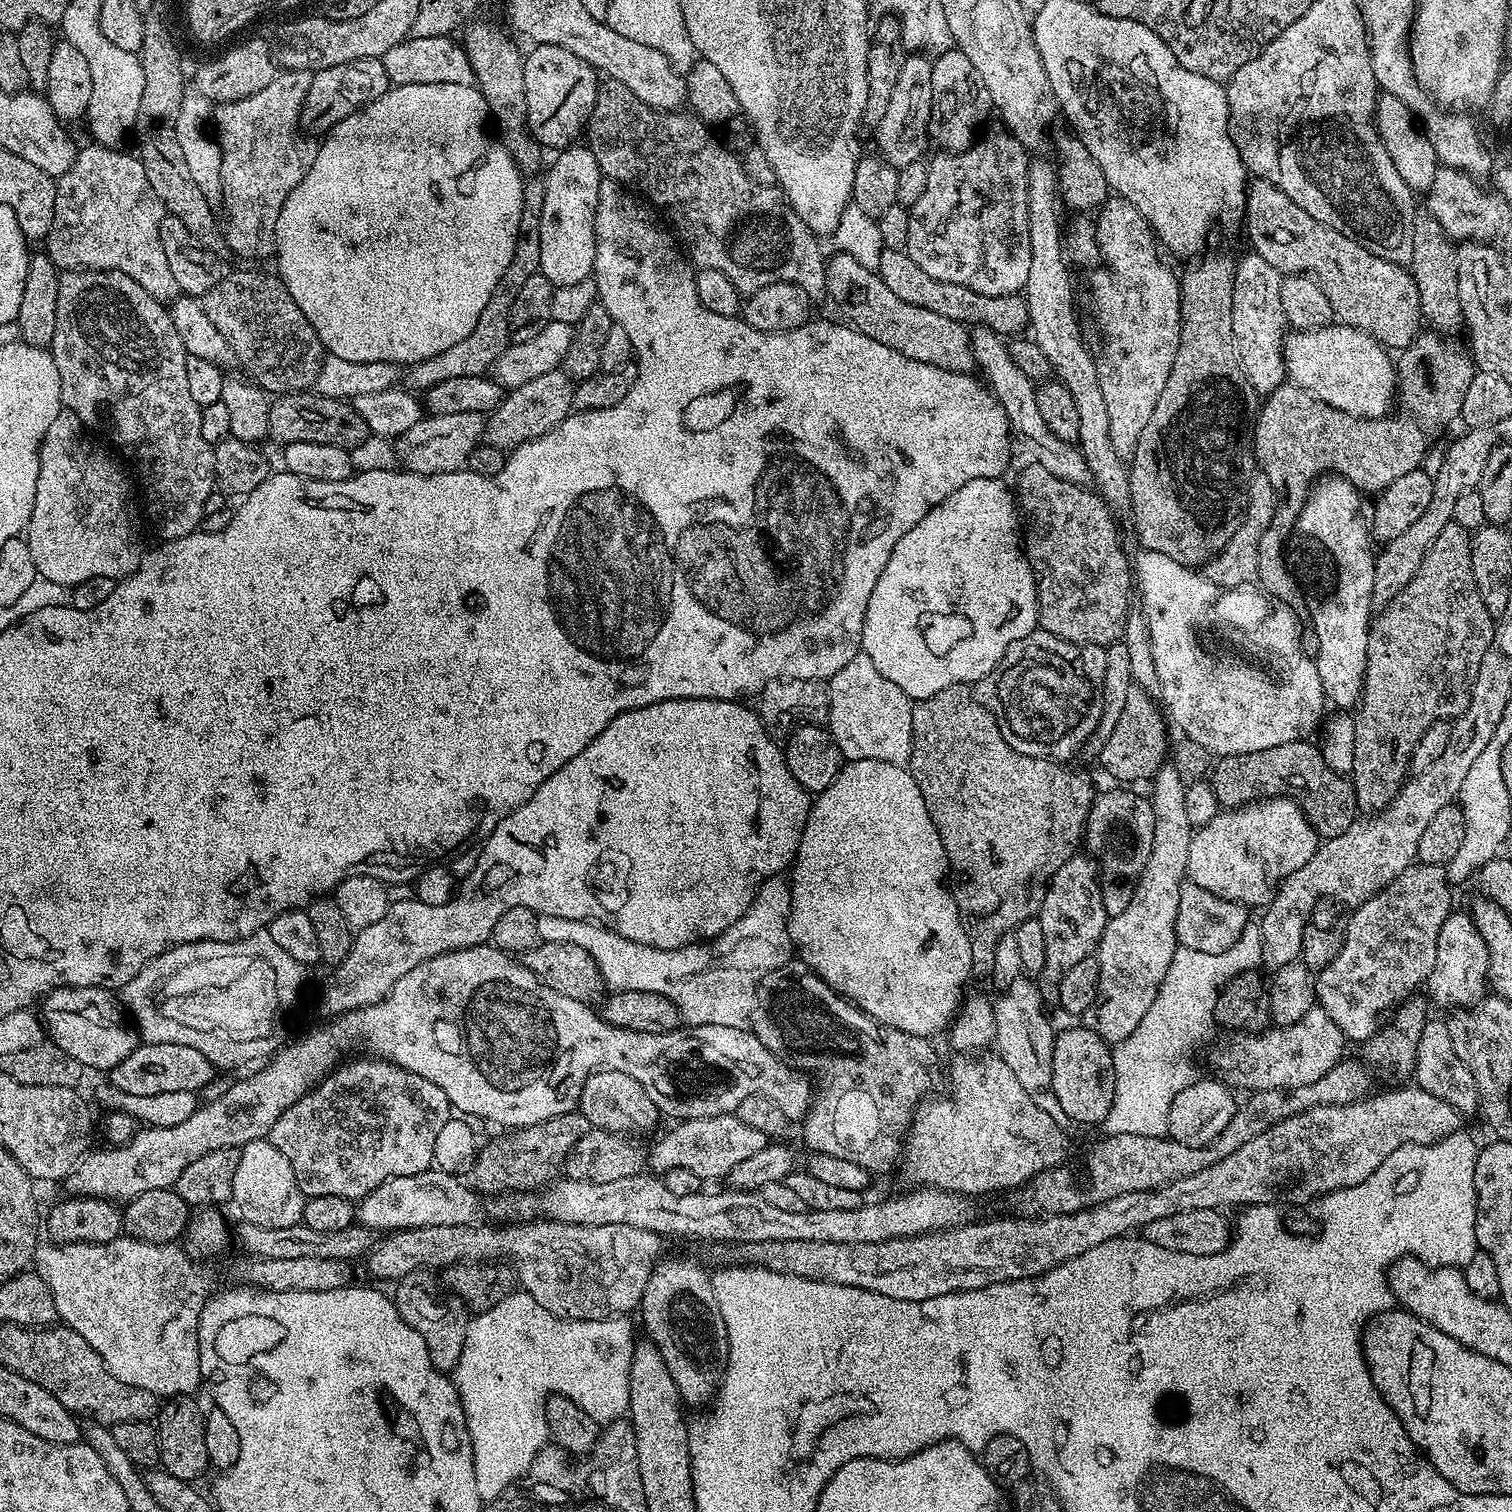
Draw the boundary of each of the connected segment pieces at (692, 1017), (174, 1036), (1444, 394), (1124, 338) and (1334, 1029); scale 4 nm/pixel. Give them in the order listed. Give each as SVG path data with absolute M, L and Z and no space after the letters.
M783 875L771 876L760 884L754 902L746 910L746 914L734 926L730 926L720 936L705 940L698 944L687 944L685 948L674 950L658 950L654 946L646 946L638 942L630 942L630 938L620 935L615 927L603 928L603 923L592 920L570 920L538 915L538 934L543 942L572 942L574 946L582 946L590 958L598 966L605 985L612 992L626 990L642 990L662 994L675 1002L680 1011L680 1019L685 1025L695 1026L734 1026L748 1028L752 1023L752 1007L756 1005L756 991L766 978L778 966L788 963L794 956L792 936L788 933L788 915L792 909L792 886Z
M203 940L172 948L151 960L122 989L122 1000L143 1043L170 1042L178 1046L194 1046L194 1050L202 1050L217 1069L232 1070L228 1068L248 1064L251 1060L259 1061L269 1055L272 1031L276 1028L276 1012L280 1008L280 986L270 962L250 954L237 954L232 952L232 948L220 948L220 942Z
M1431 330L1421 331L1419 336L1414 338L1414 342L1410 342L1410 346L1399 349L1398 355L1395 357L1394 363L1396 366L1396 383L1398 388L1398 404L1404 409L1400 413L1397 411L1395 414L1389 414L1379 420L1366 420L1358 416L1351 416L1346 414L1342 410L1338 410L1334 406L1330 406L1326 402L1322 402L1317 396L1311 396L1306 389L1298 387L1297 384L1291 382L1285 382L1277 386L1273 392L1267 393L1263 397L1262 403L1259 405L1258 411L1254 416L1254 423L1252 425L1252 452L1256 456L1256 467L1259 471L1266 474L1266 478L1270 478L1270 486L1274 486L1274 494L1276 495L1276 509L1274 510L1274 518L1270 522L1270 526L1262 534L1262 538L1258 542L1258 574L1256 580L1259 587L1264 591L1269 592L1274 598L1278 598L1282 602L1286 602L1286 606L1290 606L1290 610L1294 610L1294 614L1299 618L1300 626L1300 645L1304 648L1304 653L1308 656L1315 658L1318 654L1318 633L1314 631L1314 626L1311 624L1310 610L1308 609L1308 597L1305 596L1304 591L1300 589L1300 583L1296 581L1295 576L1292 574L1291 568L1288 566L1286 559L1286 548L1284 552L1284 543L1289 543L1292 535L1292 529L1296 526L1296 519L1300 517L1300 511L1302 506L1306 502L1308 493L1312 491L1312 485L1325 474L1335 474L1346 478L1354 485L1355 488L1360 489L1361 493L1379 494L1384 491L1386 486L1390 486L1390 482L1395 482L1397 478L1402 478L1402 474L1410 474L1410 470L1421 467L1424 462L1424 455L1427 454L1429 448L1433 447L1436 435L1443 430L1447 424L1457 423L1460 420L1460 411L1462 410L1462 398L1466 398L1466 390L1470 387L1470 382L1475 378L1477 374L1477 367L1475 360L1467 351L1464 352L1458 345L1452 344L1456 342L1449 342L1445 337L1441 336L1439 332Z
M1115 194L1109 195L1095 213L1094 221L1097 246L1100 248L1099 259L1102 264L1108 267L1092 276L1092 316L1096 319L1097 326L1100 327L1101 338L1104 339L1104 349L1098 352L1096 369L1102 386L1102 399L1106 401L1106 414L1110 417L1110 442L1114 444L1114 450L1118 450L1120 456L1130 458L1138 446L1138 434L1142 434L1146 422L1150 422L1150 414L1154 414L1154 406L1158 406L1158 398L1162 395L1162 386L1166 386L1166 378L1170 378L1170 366L1174 366L1174 354L1178 354L1178 346L1180 345L1180 282L1177 273L1172 273L1160 261L1160 254L1156 250L1156 248L1158 249L1158 240L1151 226L1148 225L1148 219L1142 214L1138 214L1138 210L1134 210L1134 206L1130 206L1130 202L1126 202L1121 196Z
M1319 1006L1310 1009L1298 1022L1285 1028L1269 1027L1262 1032L1224 1034L1211 1045L1208 1064L1223 1083L1233 1089L1245 1088L1245 1093L1265 1092L1271 1088L1297 1088L1318 1082L1326 1070L1340 1063L1345 1055L1346 1038L1338 1030L1338 1022Z

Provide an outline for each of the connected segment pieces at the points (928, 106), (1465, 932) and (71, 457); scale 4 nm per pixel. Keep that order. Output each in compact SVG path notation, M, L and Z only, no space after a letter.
M924 54L905 55L902 70L898 73L898 82L890 97L886 115L874 129L879 155L887 164L900 169L910 166L910 162L921 159L924 151L930 148L928 123L932 109L932 60Z
M1453 910L1449 912L1446 922L1442 922L1442 930L1438 930L1438 954L1434 954L1434 970L1430 970L1428 975L1426 992L1432 995L1433 1002L1440 1008L1475 1008L1485 999L1490 988L1489 962L1490 954L1486 950L1486 942L1471 915L1467 911Z
M61 410L50 422L50 430L40 443L38 486L34 494L34 510L28 519L26 539L34 558L36 575L41 580L75 586L90 578L110 578L119 582L140 569L140 532L132 513L132 484L120 469L121 461L107 456L86 431L78 414Z

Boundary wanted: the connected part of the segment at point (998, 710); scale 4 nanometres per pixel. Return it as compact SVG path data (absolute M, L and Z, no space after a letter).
M1037 630L1018 638L1004 651L1000 661L974 685L978 703L986 706L1006 742L1026 754L1043 760L1068 762L1075 752L1079 753L1094 734L1102 718L1102 678L1106 678L1106 654L1099 644L1072 644L1054 634Z

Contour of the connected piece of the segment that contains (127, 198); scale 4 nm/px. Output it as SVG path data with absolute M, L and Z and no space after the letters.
M88 142L85 148L81 147L73 159L73 164L62 173L56 180L56 193L54 194L54 222L50 222L50 230L46 237L46 251L50 262L54 262L57 270L79 270L82 268L93 268L99 272L121 272L126 274L126 278L134 278L146 294L150 294L154 299L161 302L171 302L181 295L178 282L174 282L174 273L170 270L170 265L166 262L166 253L162 251L162 238L160 237L160 227L162 218L165 216L164 203L154 194L154 186L150 186L150 181L146 179L146 170L142 162L135 155L127 156L120 152L119 147L106 148L103 144Z

